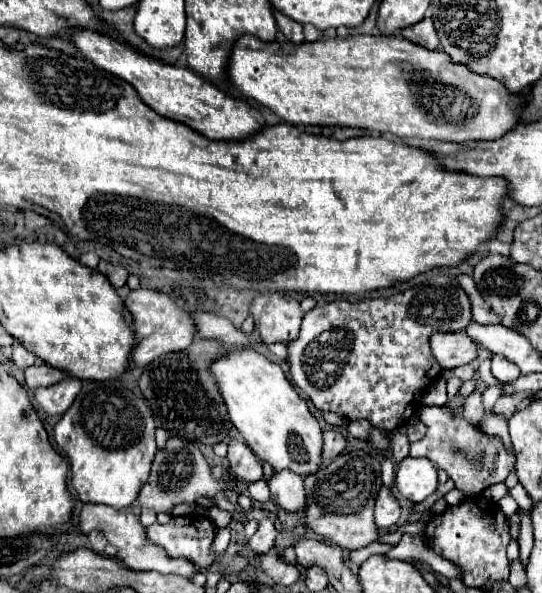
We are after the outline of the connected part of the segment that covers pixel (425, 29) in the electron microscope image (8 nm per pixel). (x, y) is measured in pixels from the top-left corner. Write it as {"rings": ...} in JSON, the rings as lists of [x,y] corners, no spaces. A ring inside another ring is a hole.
{"rings":[[[425,17],[423,21],[411,25],[411,27],[405,27],[401,29],[401,35],[421,47],[427,47],[427,49],[437,49],[439,47],[439,39],[437,39],[437,33],[435,33],[435,27],[433,27],[433,21],[429,17]]]}

